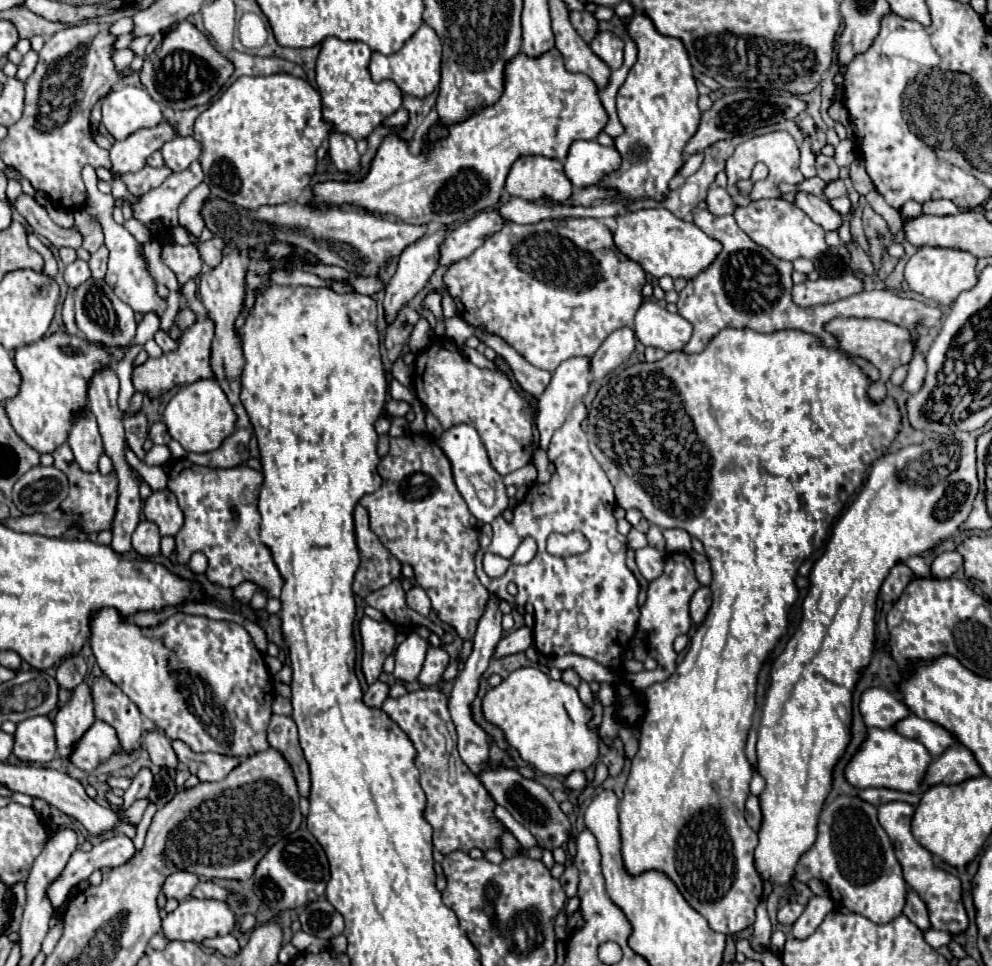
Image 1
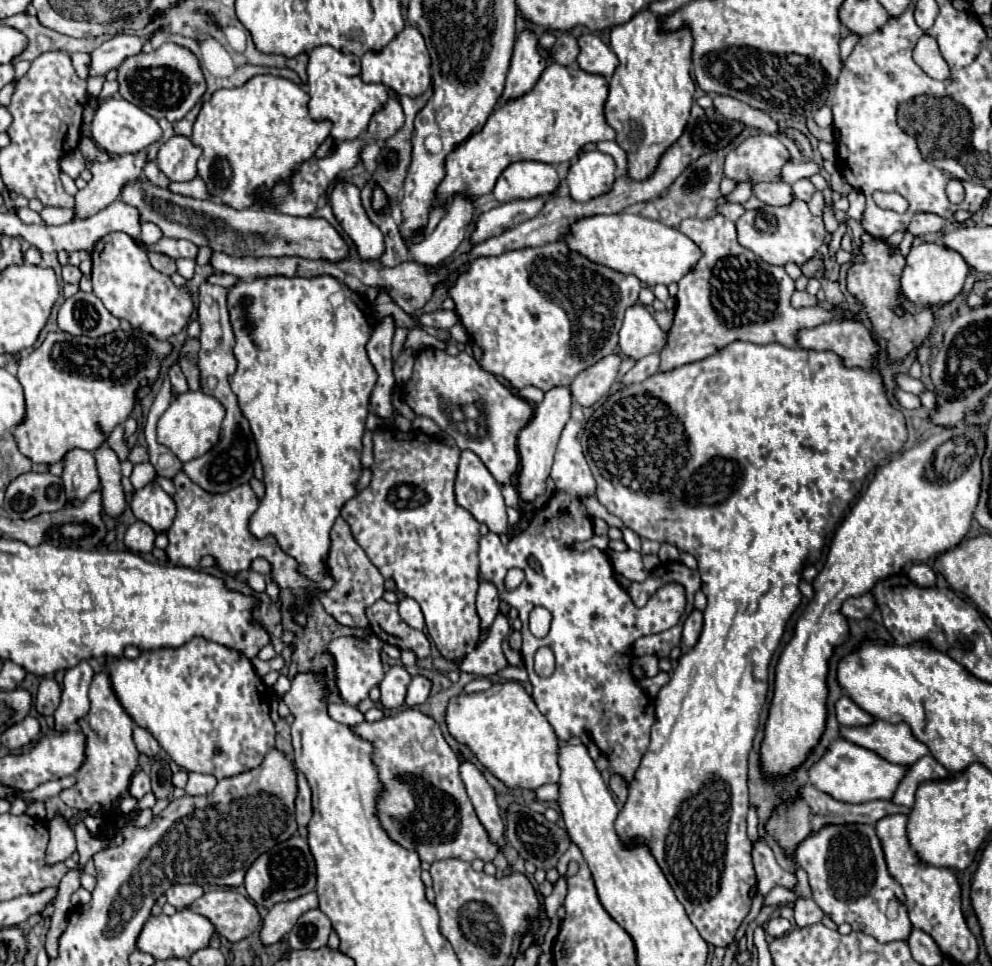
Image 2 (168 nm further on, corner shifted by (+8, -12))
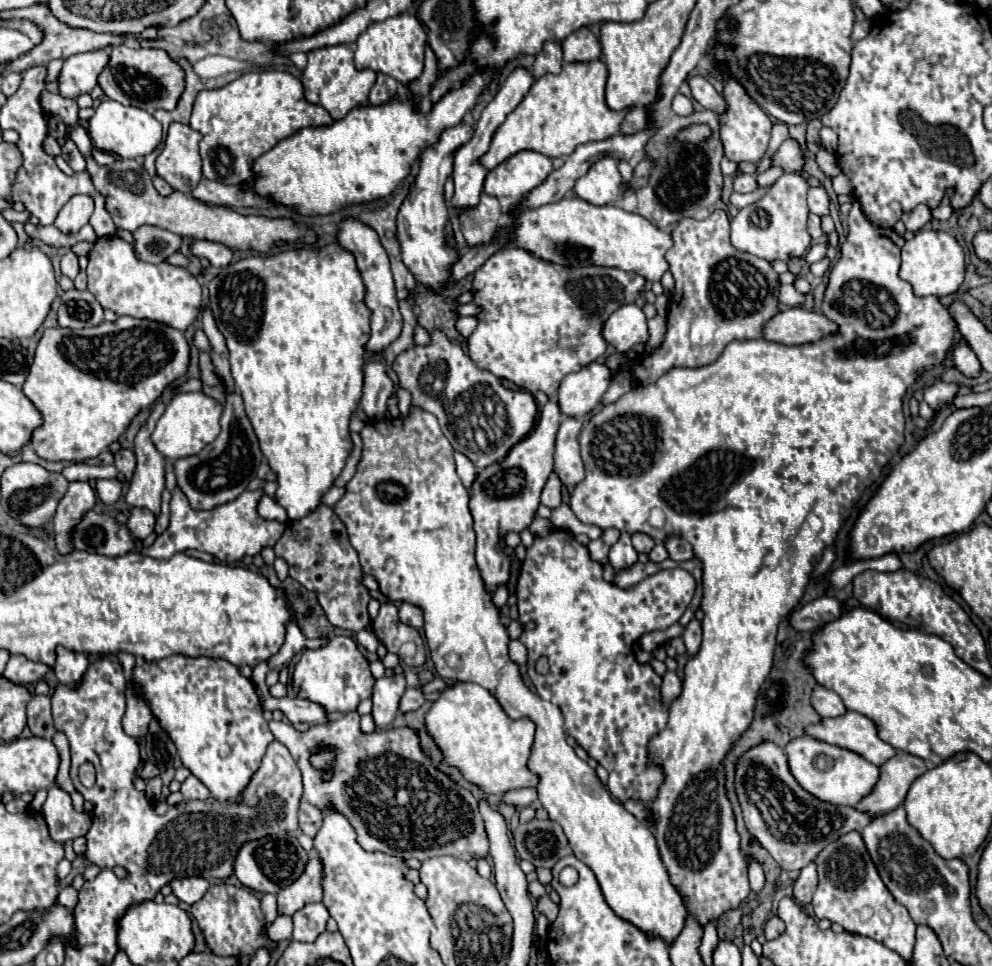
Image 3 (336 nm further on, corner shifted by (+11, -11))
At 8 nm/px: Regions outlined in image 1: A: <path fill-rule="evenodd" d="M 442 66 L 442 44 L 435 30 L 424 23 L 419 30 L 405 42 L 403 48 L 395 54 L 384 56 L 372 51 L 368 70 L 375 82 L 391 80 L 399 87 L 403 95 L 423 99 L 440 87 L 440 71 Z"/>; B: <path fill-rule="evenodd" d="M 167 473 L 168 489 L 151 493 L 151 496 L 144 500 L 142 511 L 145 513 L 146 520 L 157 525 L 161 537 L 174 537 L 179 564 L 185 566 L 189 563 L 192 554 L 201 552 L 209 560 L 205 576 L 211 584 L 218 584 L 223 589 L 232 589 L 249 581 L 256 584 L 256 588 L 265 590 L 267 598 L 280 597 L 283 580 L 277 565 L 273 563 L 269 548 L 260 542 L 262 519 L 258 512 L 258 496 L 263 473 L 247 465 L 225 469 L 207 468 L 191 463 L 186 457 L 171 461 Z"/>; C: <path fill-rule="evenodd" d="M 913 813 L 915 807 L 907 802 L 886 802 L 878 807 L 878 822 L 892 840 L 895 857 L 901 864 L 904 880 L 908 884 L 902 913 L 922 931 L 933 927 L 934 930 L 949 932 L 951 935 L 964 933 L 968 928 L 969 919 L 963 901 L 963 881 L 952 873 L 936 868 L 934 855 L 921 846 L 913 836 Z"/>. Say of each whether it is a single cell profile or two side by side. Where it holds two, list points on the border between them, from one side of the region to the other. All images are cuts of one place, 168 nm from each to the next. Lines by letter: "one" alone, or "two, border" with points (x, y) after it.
A: one
B: two, border (168, 489), (176, 498), (178, 507), (183, 515), (182, 525), (174, 537)
C: two, border (908, 887), (918, 895), (926, 906), (928, 920), (932, 926)

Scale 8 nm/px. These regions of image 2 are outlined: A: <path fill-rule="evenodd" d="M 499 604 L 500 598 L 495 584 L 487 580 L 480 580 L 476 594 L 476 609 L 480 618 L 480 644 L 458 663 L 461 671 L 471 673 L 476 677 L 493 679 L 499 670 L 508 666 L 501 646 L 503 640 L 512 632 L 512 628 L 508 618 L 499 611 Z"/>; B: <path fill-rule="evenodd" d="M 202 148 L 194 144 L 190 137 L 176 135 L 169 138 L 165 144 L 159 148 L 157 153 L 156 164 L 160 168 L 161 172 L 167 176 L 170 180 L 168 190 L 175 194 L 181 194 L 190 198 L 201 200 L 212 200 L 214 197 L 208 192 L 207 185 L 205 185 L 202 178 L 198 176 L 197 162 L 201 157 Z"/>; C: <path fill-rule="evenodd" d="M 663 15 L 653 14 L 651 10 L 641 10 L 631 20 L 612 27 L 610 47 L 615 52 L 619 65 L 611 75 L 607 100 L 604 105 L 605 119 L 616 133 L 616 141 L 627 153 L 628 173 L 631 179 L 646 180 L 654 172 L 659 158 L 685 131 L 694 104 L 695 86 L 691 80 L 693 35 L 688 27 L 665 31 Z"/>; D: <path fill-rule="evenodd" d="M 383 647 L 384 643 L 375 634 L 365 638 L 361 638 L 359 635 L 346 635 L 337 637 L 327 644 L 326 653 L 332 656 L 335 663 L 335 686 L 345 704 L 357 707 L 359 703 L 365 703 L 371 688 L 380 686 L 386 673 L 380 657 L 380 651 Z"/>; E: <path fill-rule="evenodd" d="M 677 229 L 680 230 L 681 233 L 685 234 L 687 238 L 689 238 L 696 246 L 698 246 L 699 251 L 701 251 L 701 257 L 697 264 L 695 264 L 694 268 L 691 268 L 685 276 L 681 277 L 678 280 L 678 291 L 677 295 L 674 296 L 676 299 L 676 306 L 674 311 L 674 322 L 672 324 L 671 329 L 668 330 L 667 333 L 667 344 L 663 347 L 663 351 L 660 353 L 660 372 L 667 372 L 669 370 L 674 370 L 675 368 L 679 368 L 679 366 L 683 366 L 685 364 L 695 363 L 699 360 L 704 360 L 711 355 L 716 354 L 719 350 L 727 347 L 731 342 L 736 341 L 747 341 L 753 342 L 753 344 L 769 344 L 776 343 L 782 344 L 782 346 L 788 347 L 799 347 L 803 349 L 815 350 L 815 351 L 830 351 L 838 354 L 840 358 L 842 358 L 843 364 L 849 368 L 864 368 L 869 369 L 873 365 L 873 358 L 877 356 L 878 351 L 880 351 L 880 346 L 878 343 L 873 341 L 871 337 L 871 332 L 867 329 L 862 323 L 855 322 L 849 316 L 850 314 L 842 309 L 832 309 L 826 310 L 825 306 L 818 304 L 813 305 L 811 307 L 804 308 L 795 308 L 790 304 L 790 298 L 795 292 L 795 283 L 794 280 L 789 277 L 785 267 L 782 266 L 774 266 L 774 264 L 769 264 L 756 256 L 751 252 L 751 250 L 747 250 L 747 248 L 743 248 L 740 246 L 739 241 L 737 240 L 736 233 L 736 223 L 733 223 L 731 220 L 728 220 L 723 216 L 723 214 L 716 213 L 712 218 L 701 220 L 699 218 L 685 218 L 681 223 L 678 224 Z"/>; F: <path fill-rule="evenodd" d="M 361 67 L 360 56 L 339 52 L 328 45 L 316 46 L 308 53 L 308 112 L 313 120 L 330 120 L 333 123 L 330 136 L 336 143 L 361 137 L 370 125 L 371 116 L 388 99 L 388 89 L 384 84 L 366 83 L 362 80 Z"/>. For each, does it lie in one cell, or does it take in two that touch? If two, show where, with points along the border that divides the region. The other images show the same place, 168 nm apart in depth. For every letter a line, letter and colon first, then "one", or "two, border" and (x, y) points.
A: two, border (499, 611), (488, 627), (486, 637), (480, 641)
B: two, border (197, 176), (187, 181), (170, 182)
C: one
D: one
E: two, border (848, 317), (836, 317), (813, 327), (803, 328), (796, 335), (797, 346)
F: one

